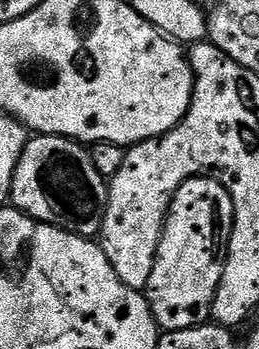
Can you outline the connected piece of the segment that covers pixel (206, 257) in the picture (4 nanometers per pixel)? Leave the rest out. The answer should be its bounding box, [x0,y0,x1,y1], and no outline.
[143,176,233,332]

